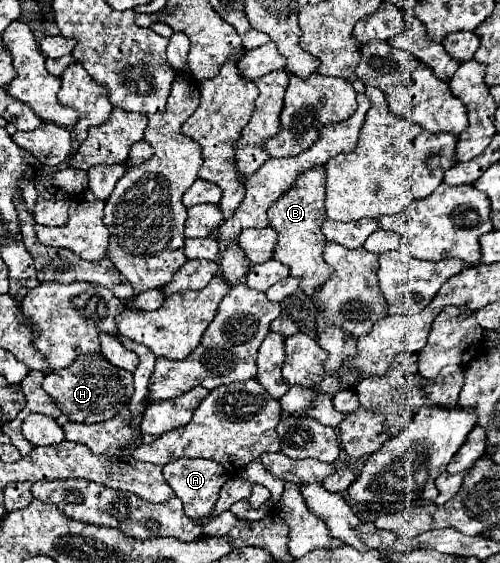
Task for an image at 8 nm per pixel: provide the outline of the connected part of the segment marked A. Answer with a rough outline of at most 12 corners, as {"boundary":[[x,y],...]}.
{"boundary":[[208,459],[162,467],[192,521],[210,515],[230,473]]}

